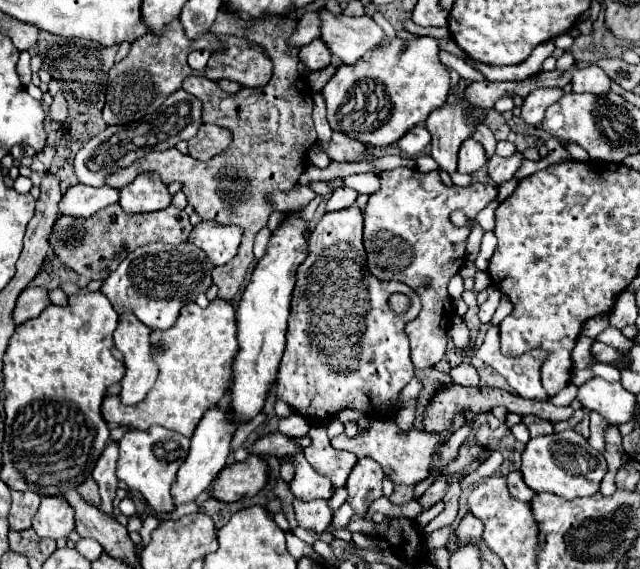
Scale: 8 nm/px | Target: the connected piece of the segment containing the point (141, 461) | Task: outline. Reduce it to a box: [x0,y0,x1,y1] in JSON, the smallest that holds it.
[116,425,190,513]

